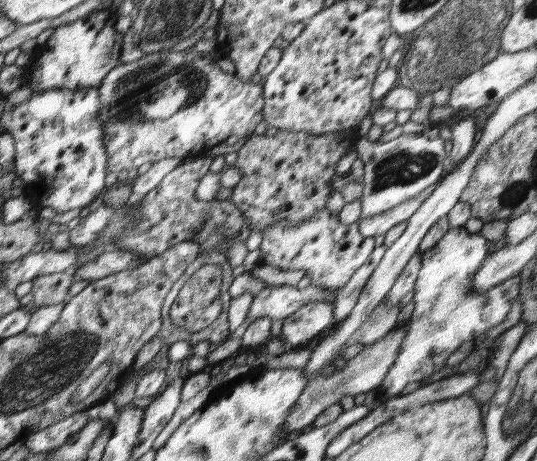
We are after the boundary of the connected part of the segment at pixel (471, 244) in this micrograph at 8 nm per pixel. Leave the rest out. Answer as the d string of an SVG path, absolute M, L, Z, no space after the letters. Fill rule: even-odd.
M460 226L450 228L432 249L421 254L421 268L413 287L416 291L413 296L414 311L411 318L405 323L406 338L400 344L394 364L379 386L386 397L399 396L408 383L422 381L422 379L430 377L432 373L440 371L444 367L444 361L448 359L448 355L460 348L462 343L474 342L480 333L490 331L494 325L498 326L505 320L512 303L519 295L520 278L518 275L512 276L482 293L475 293L471 290L471 281L474 280L475 273L478 272L484 260L491 255L492 249L496 248L492 247L480 232L470 233L464 226Z

